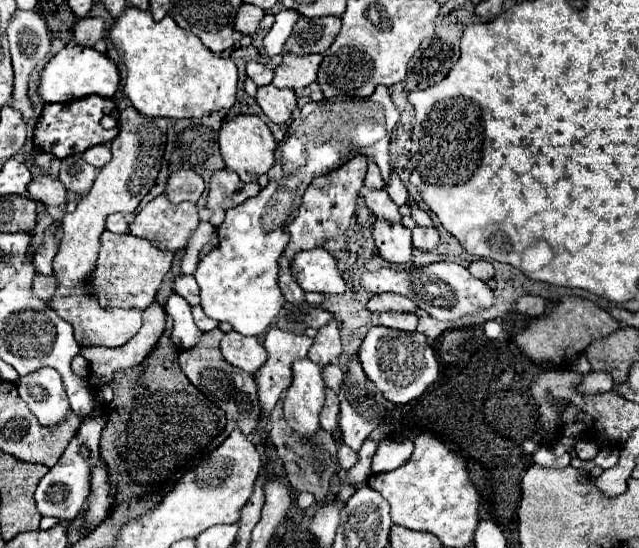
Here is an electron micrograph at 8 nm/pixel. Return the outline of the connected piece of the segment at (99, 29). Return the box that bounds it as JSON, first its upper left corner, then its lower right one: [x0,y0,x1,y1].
[75,17,105,47]

